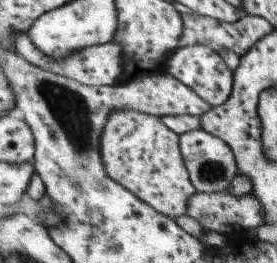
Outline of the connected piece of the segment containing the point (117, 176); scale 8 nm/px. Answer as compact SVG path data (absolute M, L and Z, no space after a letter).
M117 110L111 114L101 138L101 156L109 176L149 206L171 218L188 214L189 201L197 193L196 186L185 166L180 135L173 132L160 116L136 110Z

